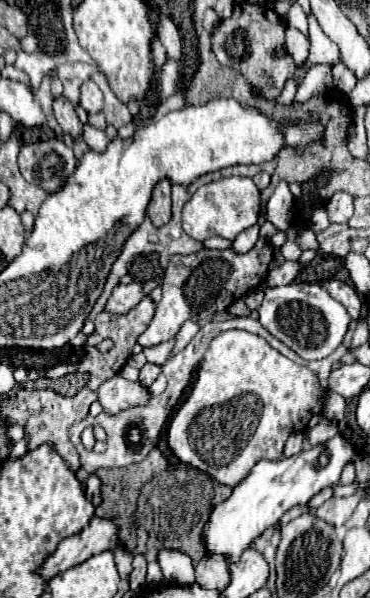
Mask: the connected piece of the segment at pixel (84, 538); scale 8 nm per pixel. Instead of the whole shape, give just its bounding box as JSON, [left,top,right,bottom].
[39,516,121,580]

